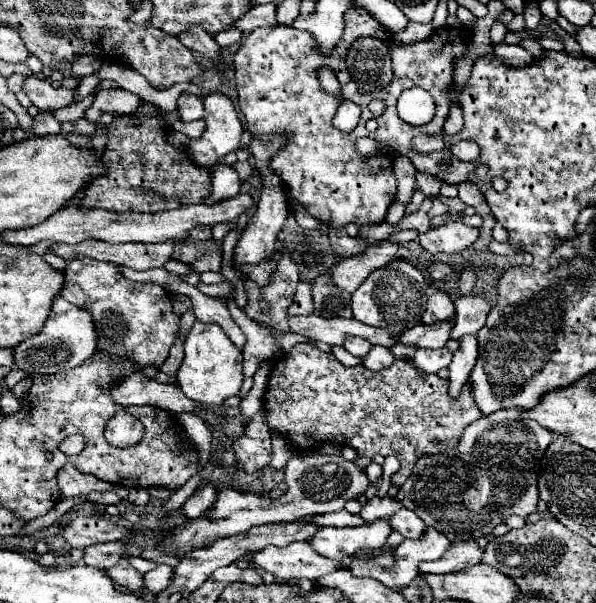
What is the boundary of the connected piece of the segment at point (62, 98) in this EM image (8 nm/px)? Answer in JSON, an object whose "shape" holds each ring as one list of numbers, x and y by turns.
{"shape":[[27,75,23,83,23,93,31,99,31,103,39,111,51,111,59,107,67,107,73,101,73,91,65,87,53,87,47,79,39,79,35,75]]}

